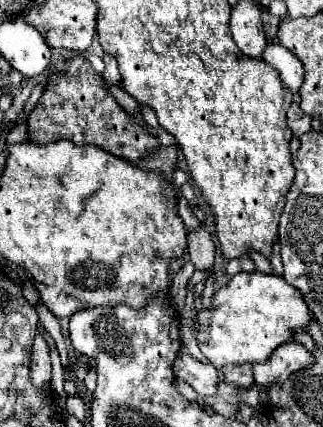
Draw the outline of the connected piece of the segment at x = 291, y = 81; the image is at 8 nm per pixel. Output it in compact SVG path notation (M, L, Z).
M268 44L262 58L280 72L282 82L292 92L298 92L304 80L304 70L302 70L302 62L288 48L284 48L282 44Z

